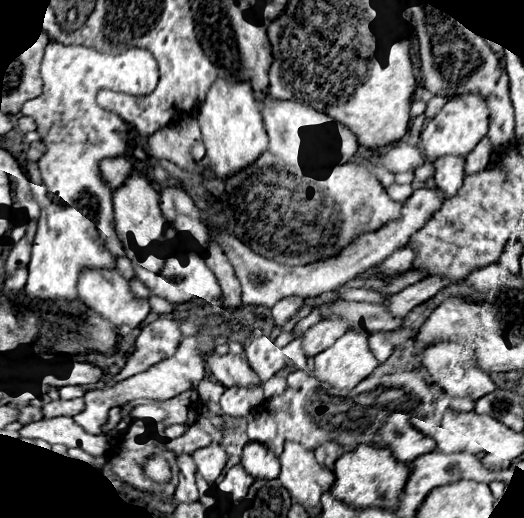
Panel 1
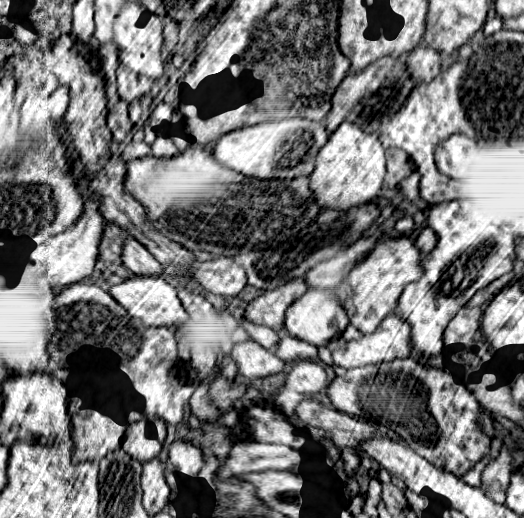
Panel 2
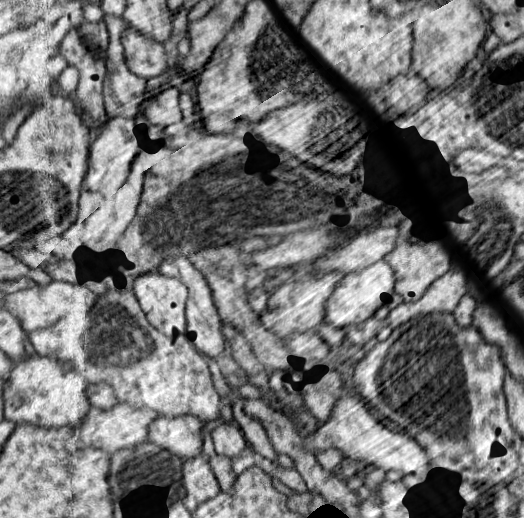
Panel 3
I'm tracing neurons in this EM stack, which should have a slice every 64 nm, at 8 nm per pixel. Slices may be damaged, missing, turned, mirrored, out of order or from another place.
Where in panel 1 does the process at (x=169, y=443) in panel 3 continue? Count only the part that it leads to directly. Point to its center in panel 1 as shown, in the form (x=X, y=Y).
(x=255, y=459)

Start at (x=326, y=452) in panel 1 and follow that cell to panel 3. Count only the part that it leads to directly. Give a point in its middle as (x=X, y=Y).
(x=103, y=395)

